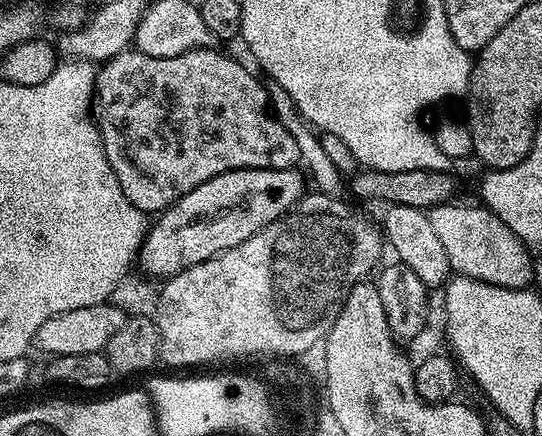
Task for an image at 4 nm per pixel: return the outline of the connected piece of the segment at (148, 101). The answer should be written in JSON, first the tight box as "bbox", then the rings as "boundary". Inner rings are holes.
{"bbox":[90,49,300,215],"boundary":[[[127,49],[121,54],[115,54],[113,58],[109,58],[96,71],[96,90],[92,93],[90,113],[95,121],[96,129],[100,131],[106,160],[110,160],[110,168],[114,168],[114,176],[118,176],[118,184],[122,184],[122,192],[126,192],[126,200],[130,200],[130,204],[134,204],[135,210],[141,211],[145,215],[159,215],[169,206],[173,206],[179,198],[186,196],[186,192],[194,192],[194,188],[198,188],[198,184],[206,184],[206,180],[214,180],[214,176],[218,176],[222,172],[230,172],[231,170],[290,170],[300,161],[294,136],[286,132],[282,124],[273,117],[265,83],[263,81],[260,83],[238,59],[231,58],[230,55],[223,54],[222,51],[216,49],[187,50],[182,52],[182,56],[170,56],[169,58],[146,56]]]}

